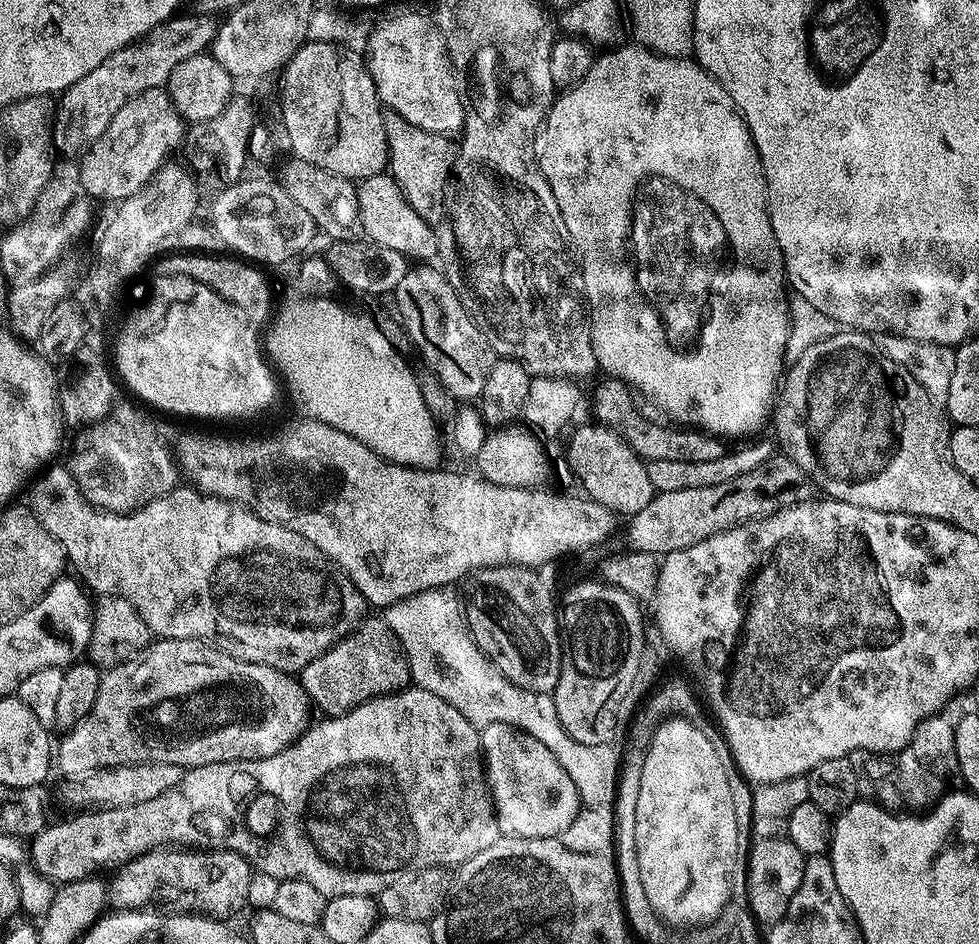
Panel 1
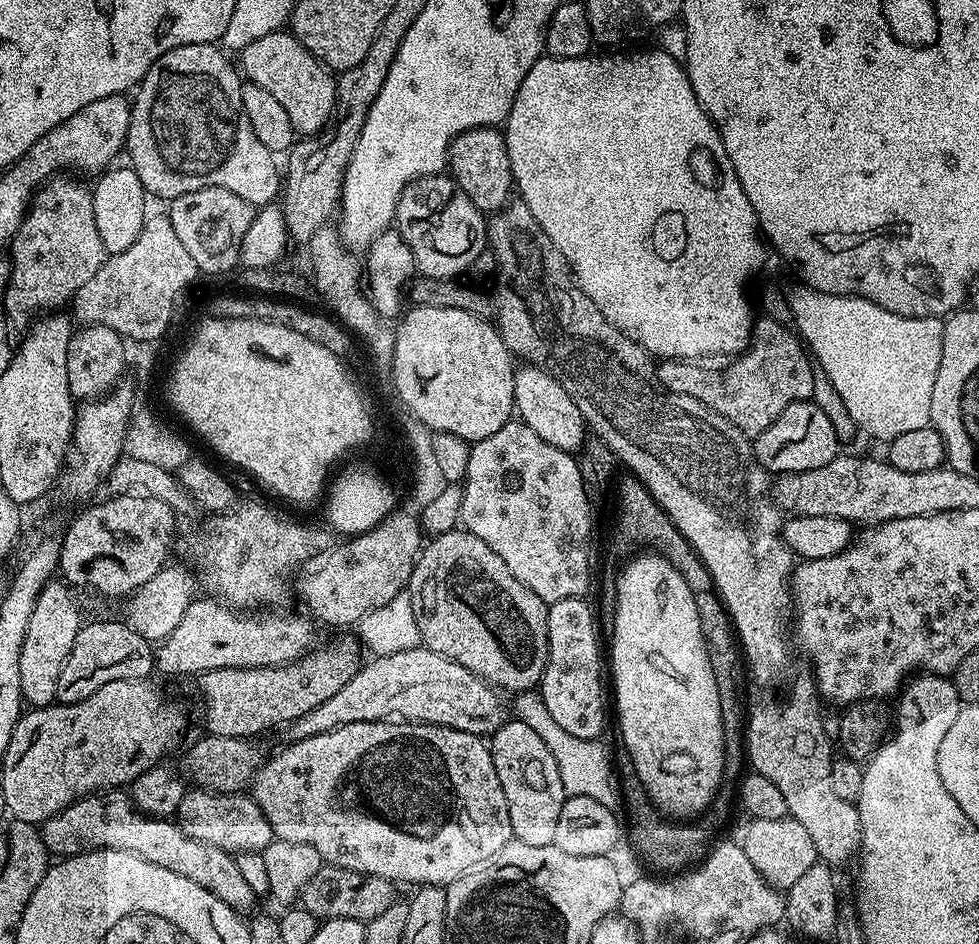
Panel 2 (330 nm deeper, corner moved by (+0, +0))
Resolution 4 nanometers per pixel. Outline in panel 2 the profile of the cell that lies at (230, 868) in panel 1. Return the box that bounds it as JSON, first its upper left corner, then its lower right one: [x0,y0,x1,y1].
[174,791,274,854]

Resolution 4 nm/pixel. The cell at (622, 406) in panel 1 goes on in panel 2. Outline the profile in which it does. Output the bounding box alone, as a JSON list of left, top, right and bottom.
[654,319,818,438]

